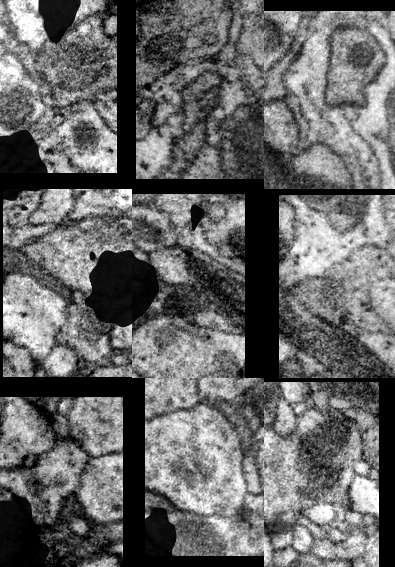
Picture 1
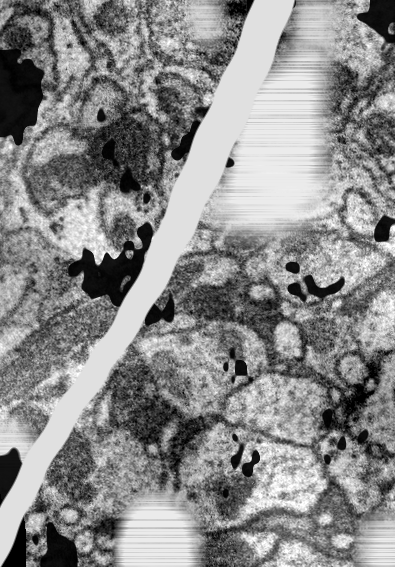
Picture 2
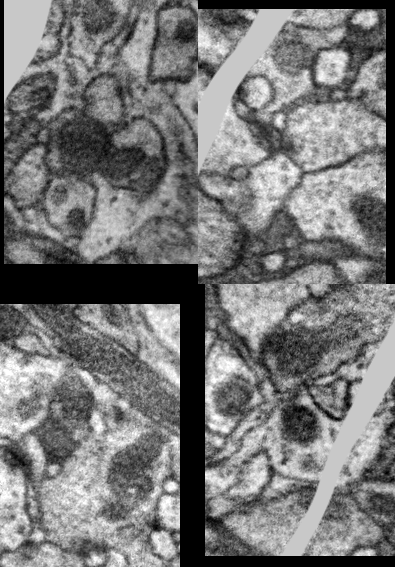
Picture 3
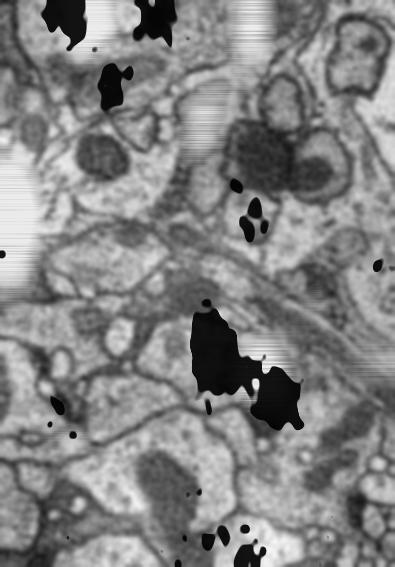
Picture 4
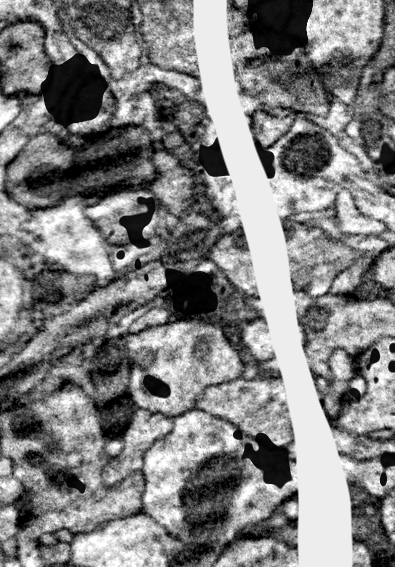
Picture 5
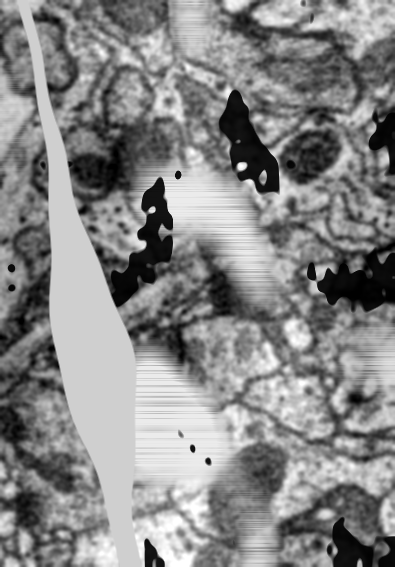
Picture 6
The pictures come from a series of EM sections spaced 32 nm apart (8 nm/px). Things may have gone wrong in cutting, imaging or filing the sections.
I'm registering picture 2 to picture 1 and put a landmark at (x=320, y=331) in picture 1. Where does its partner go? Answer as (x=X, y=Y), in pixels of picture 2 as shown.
(x=78, y=319)

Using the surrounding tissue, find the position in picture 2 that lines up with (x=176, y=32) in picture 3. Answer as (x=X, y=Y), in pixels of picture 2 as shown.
(x=29, y=40)

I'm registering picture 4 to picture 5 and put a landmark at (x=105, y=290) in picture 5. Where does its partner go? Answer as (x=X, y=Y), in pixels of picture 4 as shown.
(x=270, y=286)

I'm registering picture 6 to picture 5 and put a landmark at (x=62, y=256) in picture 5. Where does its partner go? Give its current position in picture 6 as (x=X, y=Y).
(x=114, y=247)

